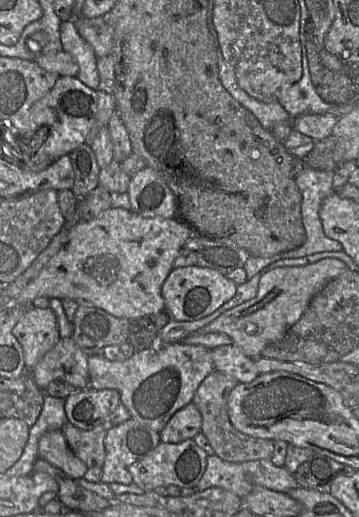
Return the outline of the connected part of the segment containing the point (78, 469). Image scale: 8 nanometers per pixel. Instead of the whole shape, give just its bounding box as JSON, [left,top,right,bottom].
[38,430,88,479]

